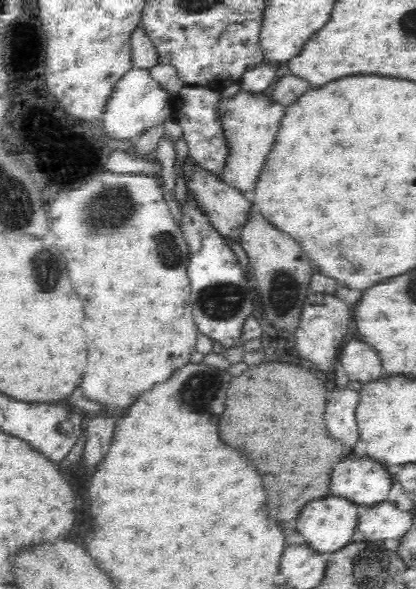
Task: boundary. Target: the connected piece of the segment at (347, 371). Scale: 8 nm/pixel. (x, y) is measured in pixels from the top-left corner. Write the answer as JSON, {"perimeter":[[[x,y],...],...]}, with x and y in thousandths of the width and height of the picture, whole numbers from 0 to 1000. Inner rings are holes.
{"perimeter":[[[846,570],[827,587],[817,604],[820,635],[839,645],[858,645],[870,654],[909,649],[921,638],[921,615],[906,598],[880,581]]]}

